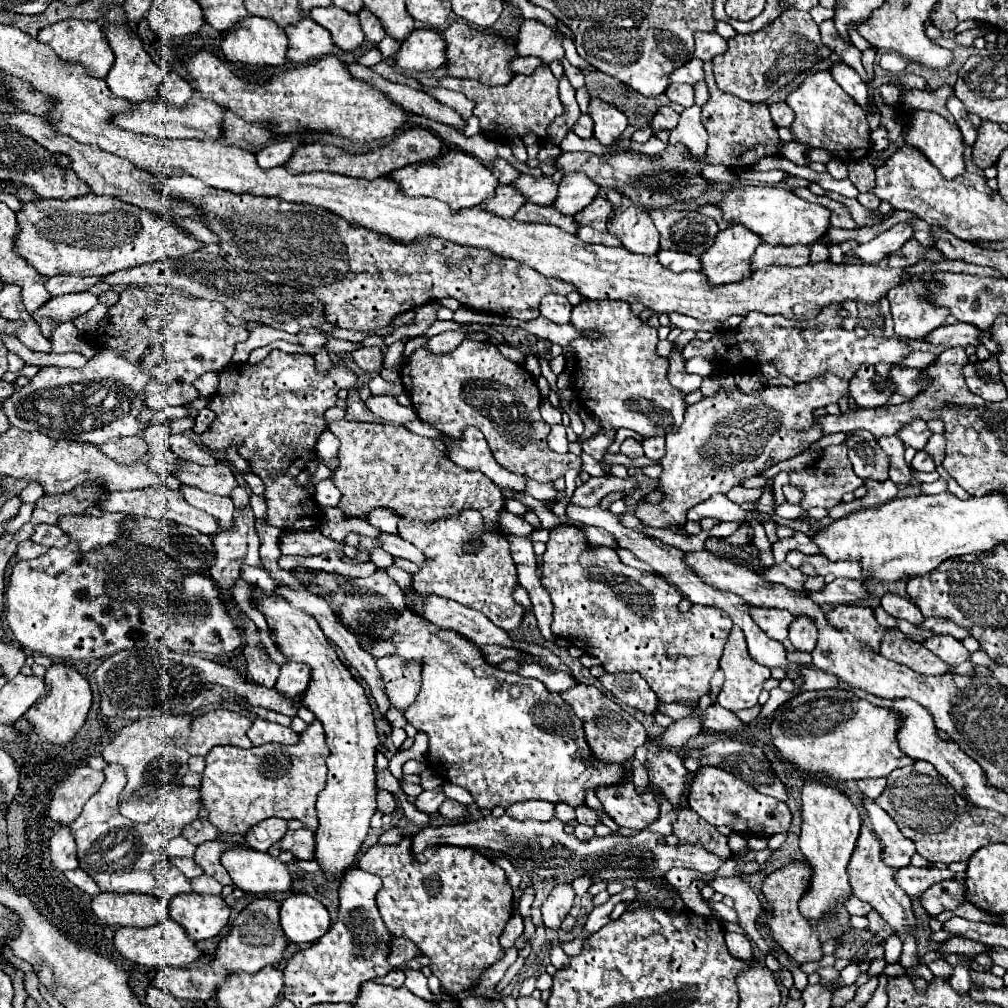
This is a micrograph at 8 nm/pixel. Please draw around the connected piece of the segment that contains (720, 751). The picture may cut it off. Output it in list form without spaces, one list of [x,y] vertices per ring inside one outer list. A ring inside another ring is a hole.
[[[725,738],[725,740],[717,740],[713,744],[709,744],[707,748],[701,750],[693,750],[689,752],[689,758],[701,758],[701,766],[709,764],[709,766],[721,766],[723,770],[729,770],[733,776],[741,778],[745,784],[753,786],[757,792],[767,794],[777,798],[779,802],[787,802],[789,794],[787,794],[787,786],[779,780],[779,776],[775,774],[775,770],[771,768],[771,762],[765,758],[763,750],[751,742],[743,742],[743,740],[733,740],[733,738]]]

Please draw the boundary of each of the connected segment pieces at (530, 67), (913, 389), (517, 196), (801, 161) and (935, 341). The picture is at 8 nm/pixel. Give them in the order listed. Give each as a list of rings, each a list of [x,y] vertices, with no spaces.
[[[529,56],[529,58],[517,58],[515,62],[511,62],[511,66],[513,66],[513,70],[515,70],[517,74],[533,74],[535,68],[539,68],[541,64],[543,64],[543,60],[535,58],[535,56]]]
[[[893,365],[889,374],[891,374],[891,378],[897,386],[897,394],[903,394],[903,396],[909,396],[909,398],[917,396],[929,384],[927,380],[921,379],[923,372],[917,368]]]
[[[499,184],[497,198],[493,198],[493,202],[485,202],[485,206],[481,206],[481,208],[485,208],[487,212],[493,212],[497,216],[503,216],[503,218],[513,218],[515,212],[523,204],[527,204],[527,198],[513,184],[509,184],[509,186]]]
[[[789,142],[785,144],[785,150],[783,150],[783,156],[799,166],[807,166],[809,160],[807,160],[807,150],[809,146],[803,146],[803,144],[795,144],[795,142]]]
[[[955,322],[951,326],[939,326],[933,336],[927,338],[929,344],[933,346],[979,346],[983,344],[991,354],[999,354],[1001,348],[995,340],[991,340],[991,334],[989,332],[981,332],[977,330],[975,326],[969,326],[969,324],[963,324],[963,322]]]

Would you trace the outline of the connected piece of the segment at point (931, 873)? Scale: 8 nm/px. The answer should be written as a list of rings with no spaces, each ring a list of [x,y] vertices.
[[[907,866],[897,870],[897,884],[901,886],[901,890],[905,890],[909,896],[919,898],[927,888],[931,888],[937,882],[955,878],[955,872],[951,870],[939,870],[939,868],[915,868],[915,866]]]

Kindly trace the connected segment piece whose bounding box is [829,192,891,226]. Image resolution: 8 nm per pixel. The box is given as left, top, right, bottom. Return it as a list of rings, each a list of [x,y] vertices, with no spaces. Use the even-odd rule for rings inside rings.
[[[829,192],[829,196],[831,196],[833,200],[839,200],[841,204],[845,204],[845,206],[849,208],[853,220],[855,220],[859,226],[875,226],[875,224],[879,224],[879,222],[883,222],[885,218],[891,216],[891,214],[879,214],[879,212],[875,212],[875,210],[869,210],[869,208],[861,206],[855,198],[845,198],[845,196],[839,196],[839,194],[835,194],[835,192]]]

